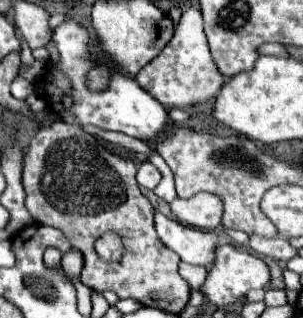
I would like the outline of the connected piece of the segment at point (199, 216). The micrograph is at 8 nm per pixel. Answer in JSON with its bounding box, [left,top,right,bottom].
[171,193,223,231]

